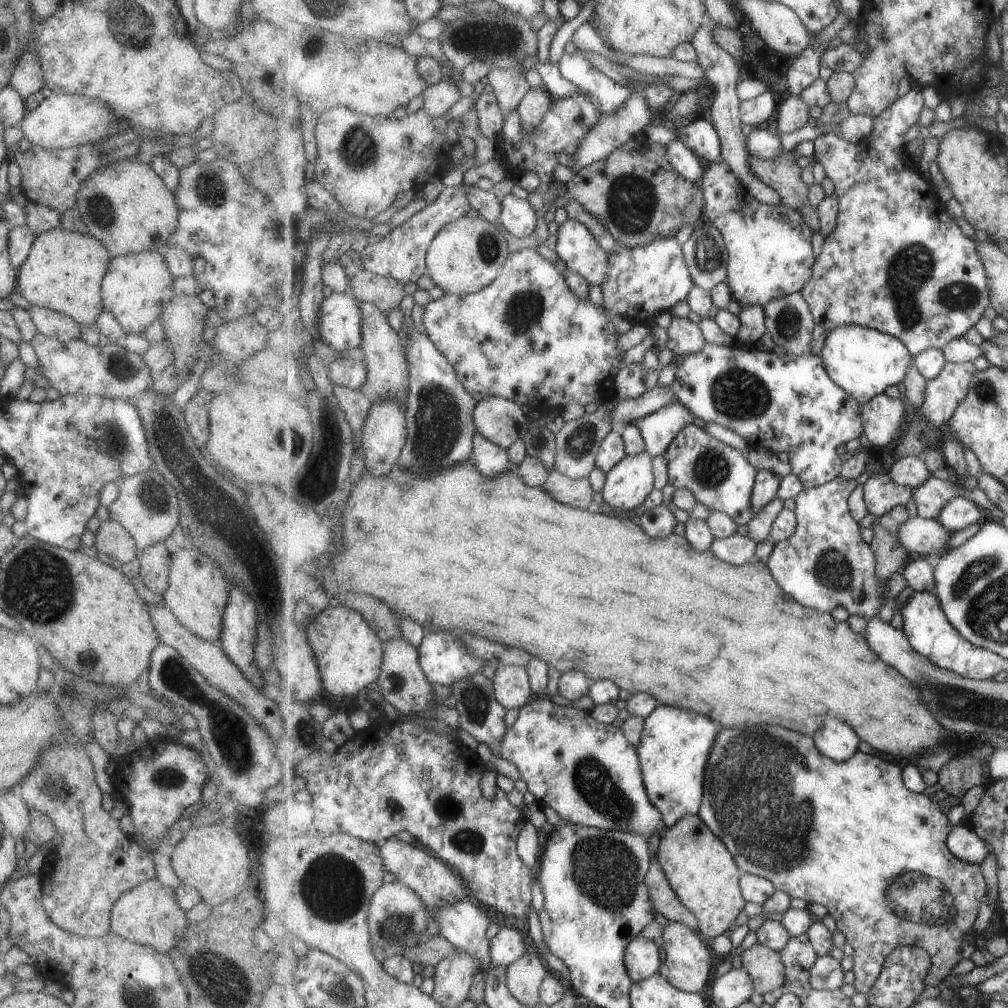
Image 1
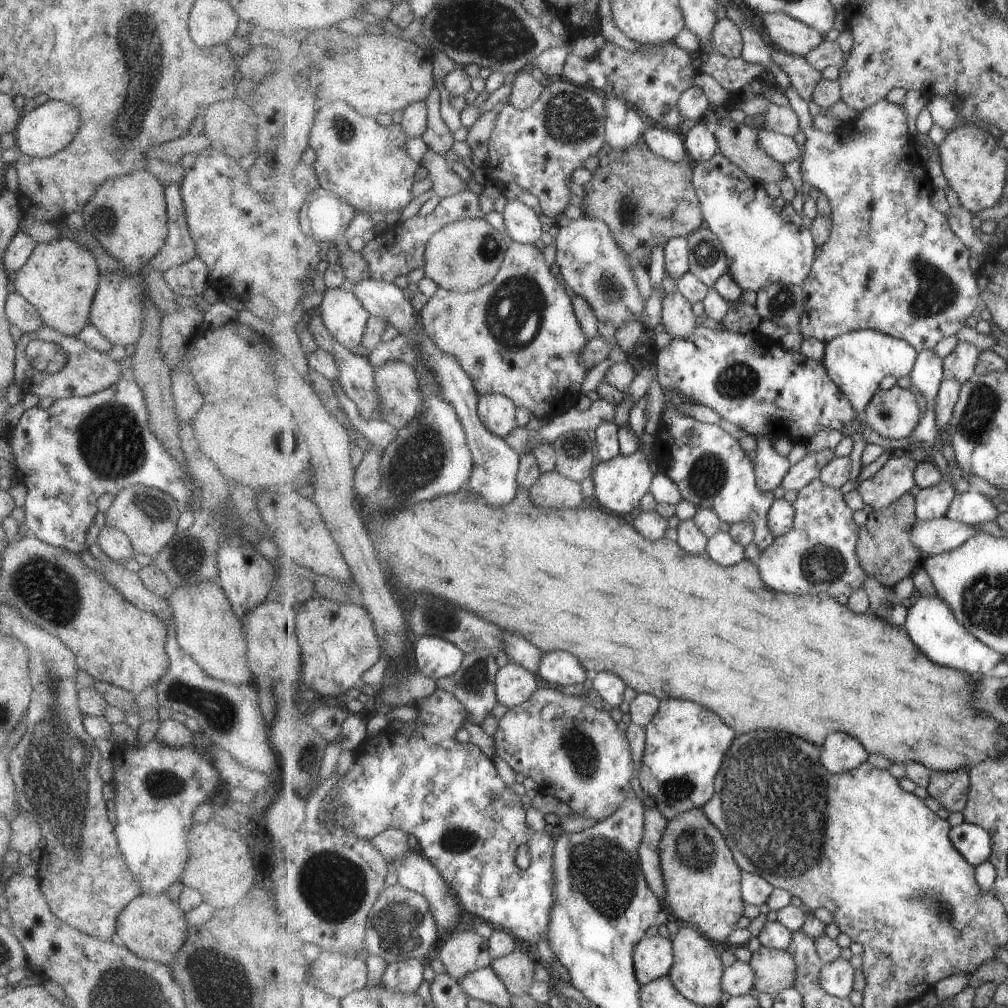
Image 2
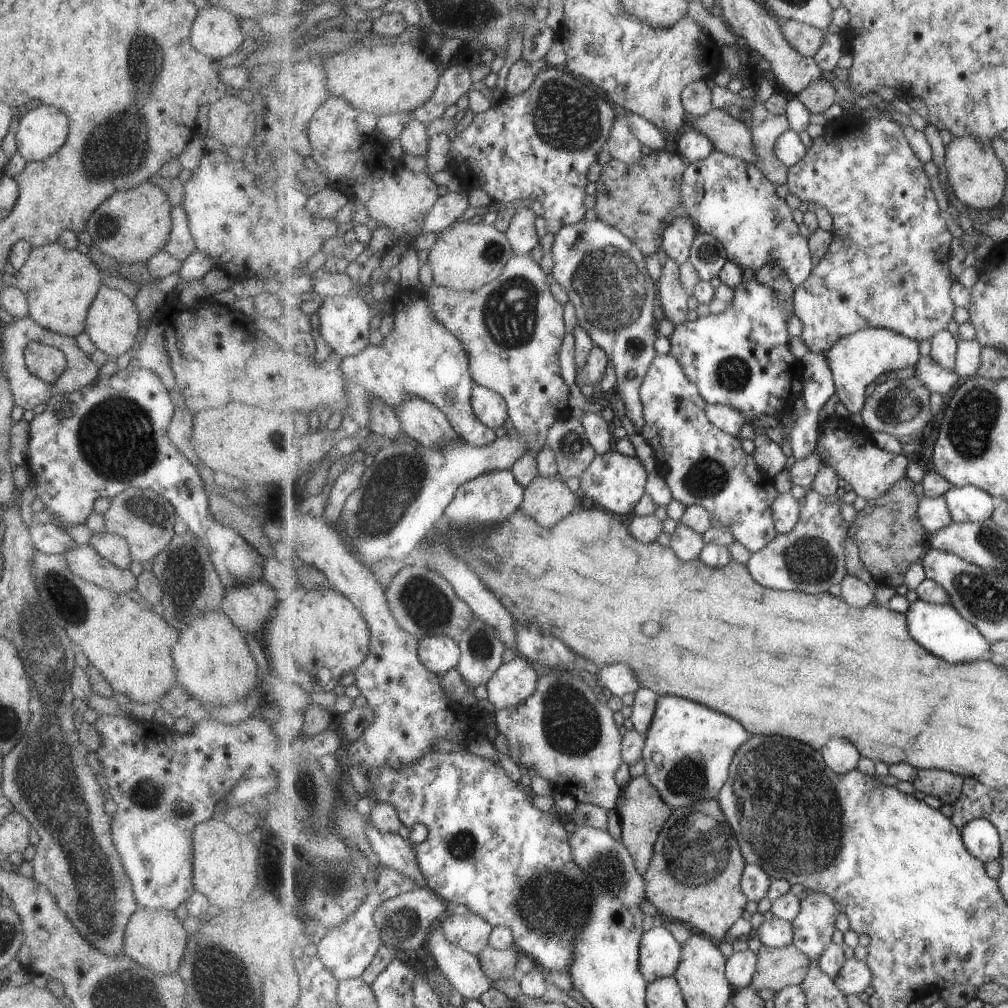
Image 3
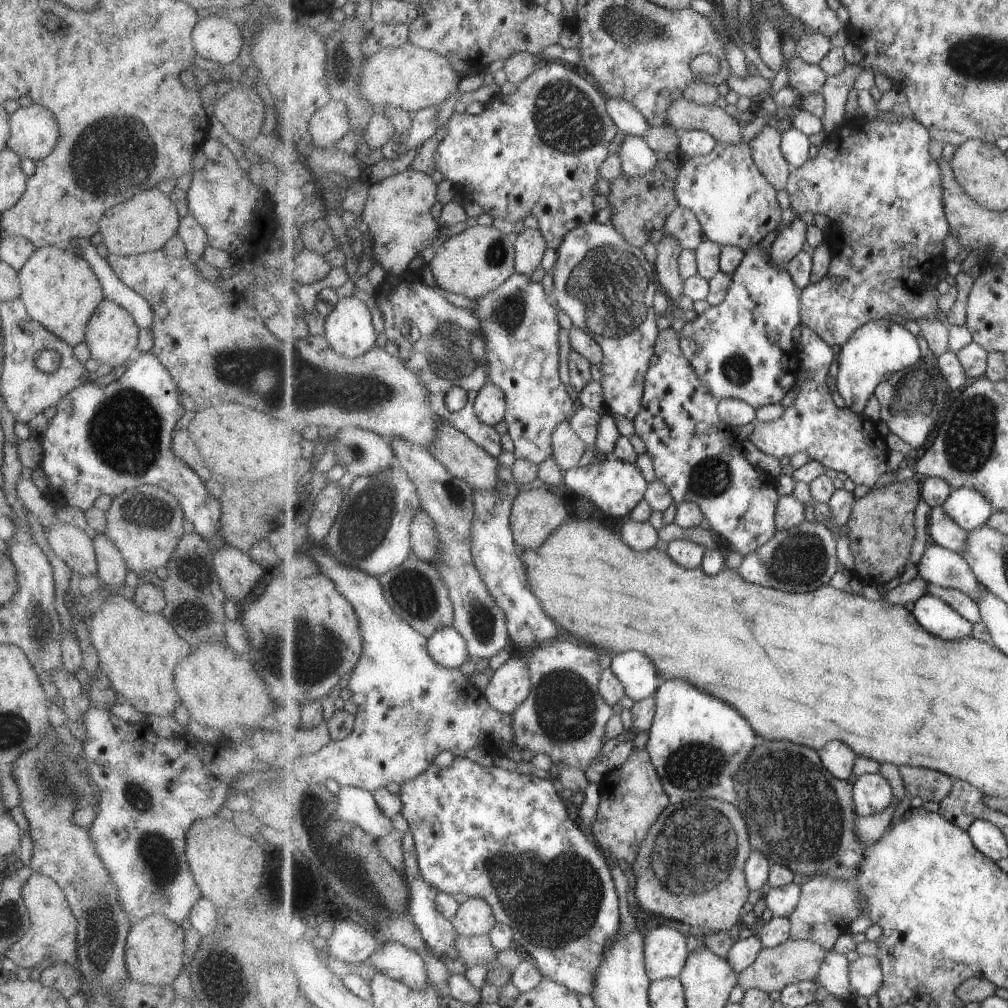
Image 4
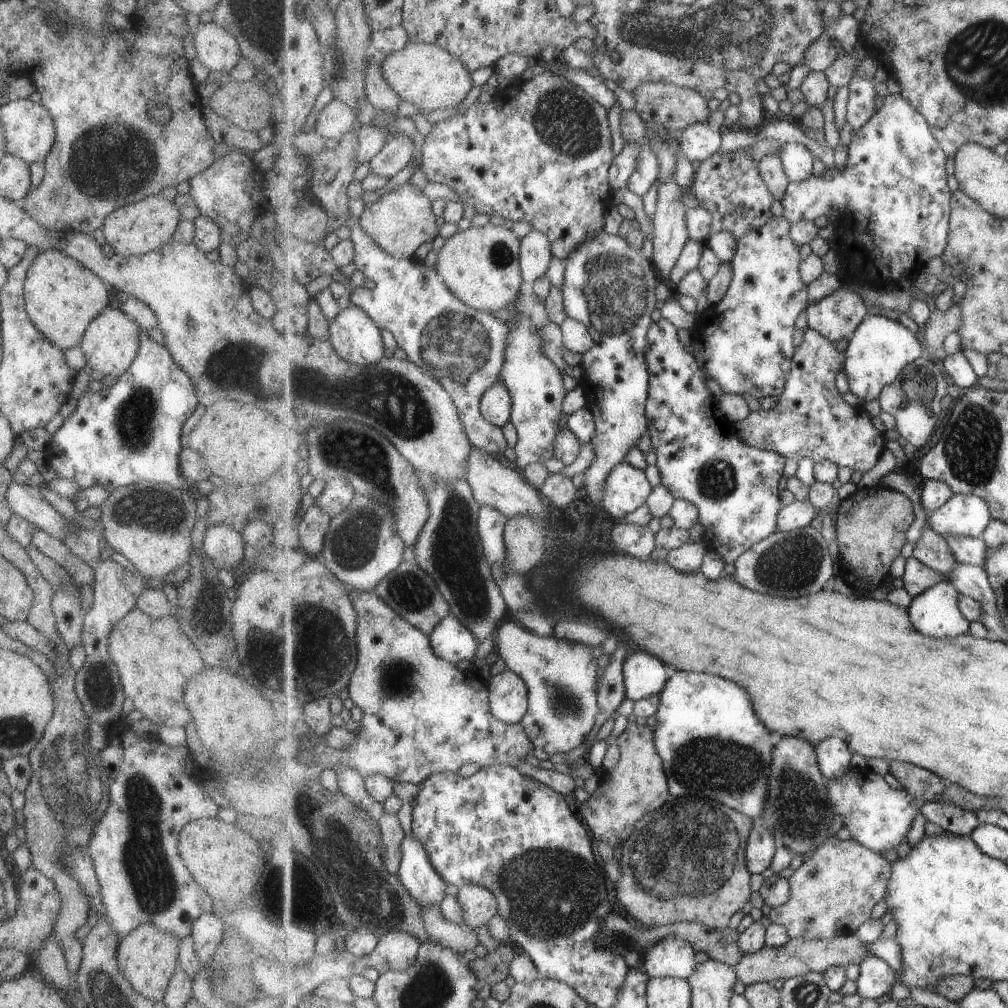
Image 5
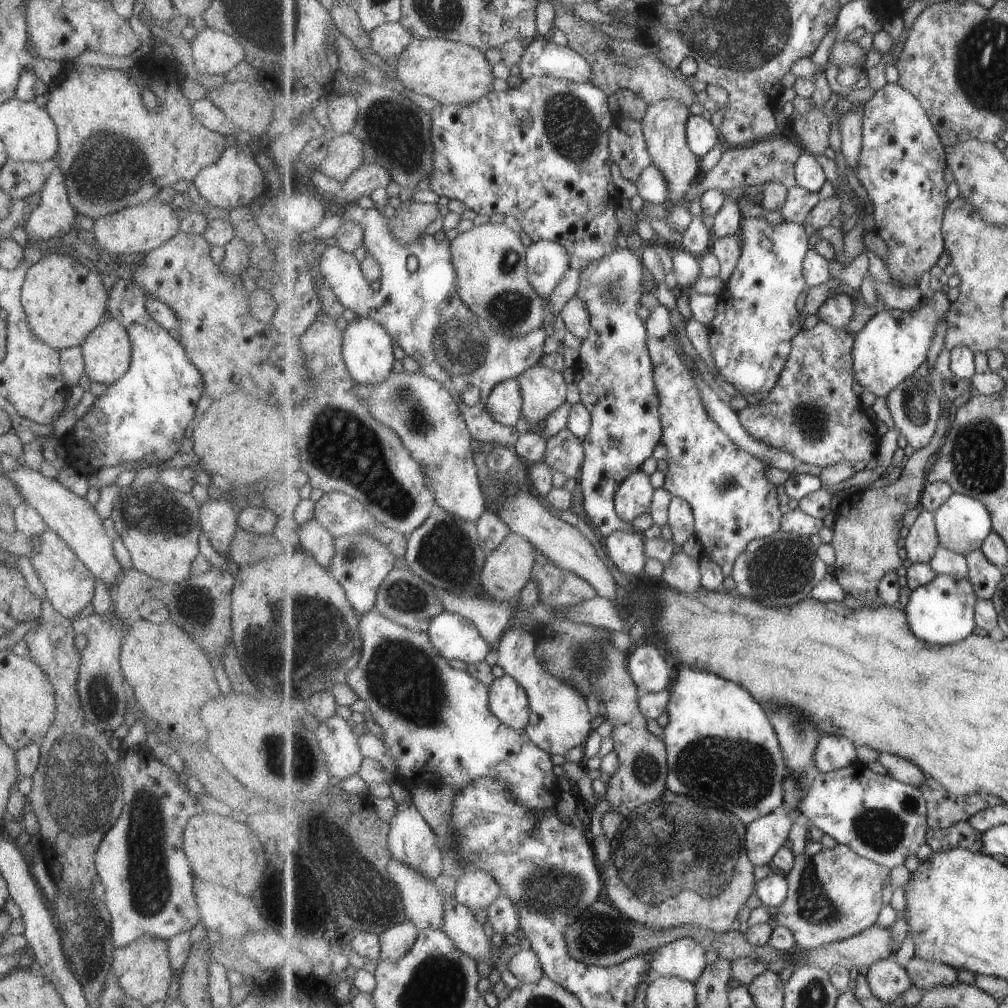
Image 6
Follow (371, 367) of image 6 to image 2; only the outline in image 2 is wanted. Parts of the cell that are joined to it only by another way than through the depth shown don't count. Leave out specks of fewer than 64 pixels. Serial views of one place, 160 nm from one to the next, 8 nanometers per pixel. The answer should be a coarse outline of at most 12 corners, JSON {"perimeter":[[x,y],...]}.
{"perimeter":[[325,288],[320,308],[347,348],[372,314],[351,288]]}

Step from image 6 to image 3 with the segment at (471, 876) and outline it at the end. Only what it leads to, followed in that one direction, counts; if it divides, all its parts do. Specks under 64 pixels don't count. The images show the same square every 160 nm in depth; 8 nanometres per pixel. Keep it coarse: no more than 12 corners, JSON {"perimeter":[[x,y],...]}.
{"perimeter":[[469,912],[443,922],[449,942],[475,956],[494,926]]}

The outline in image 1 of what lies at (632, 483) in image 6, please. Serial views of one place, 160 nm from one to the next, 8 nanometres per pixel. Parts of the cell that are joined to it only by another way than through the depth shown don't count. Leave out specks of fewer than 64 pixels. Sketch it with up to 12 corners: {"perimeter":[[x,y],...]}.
{"perimeter":[[627,455],[605,474],[604,500],[641,506],[655,486],[654,458]]}

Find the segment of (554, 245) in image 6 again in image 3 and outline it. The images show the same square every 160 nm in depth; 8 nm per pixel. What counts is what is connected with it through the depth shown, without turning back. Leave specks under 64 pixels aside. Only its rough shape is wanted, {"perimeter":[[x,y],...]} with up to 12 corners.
{"perimeter":[[531,208],[516,210],[506,232],[515,254],[539,244]]}

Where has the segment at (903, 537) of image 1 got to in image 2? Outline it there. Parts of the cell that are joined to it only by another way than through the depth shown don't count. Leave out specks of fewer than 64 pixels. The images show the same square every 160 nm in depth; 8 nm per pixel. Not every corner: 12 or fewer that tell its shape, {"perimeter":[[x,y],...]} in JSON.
{"perimeter":[[945,516],[919,520],[912,541],[925,556],[949,552],[977,533]]}

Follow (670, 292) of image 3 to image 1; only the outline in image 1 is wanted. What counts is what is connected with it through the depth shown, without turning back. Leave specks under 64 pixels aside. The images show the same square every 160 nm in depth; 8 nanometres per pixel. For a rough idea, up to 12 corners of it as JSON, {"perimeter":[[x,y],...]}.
{"perimeter":[[674,318],[666,348],[674,357],[698,355],[706,346],[701,328]]}

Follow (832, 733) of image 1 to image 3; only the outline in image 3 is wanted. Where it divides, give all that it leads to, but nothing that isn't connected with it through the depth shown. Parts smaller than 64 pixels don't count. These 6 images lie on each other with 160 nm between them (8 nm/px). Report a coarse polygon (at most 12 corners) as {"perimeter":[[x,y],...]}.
{"perimeter":[[833,738],[821,750],[838,774],[857,768],[861,754],[847,738]]}

